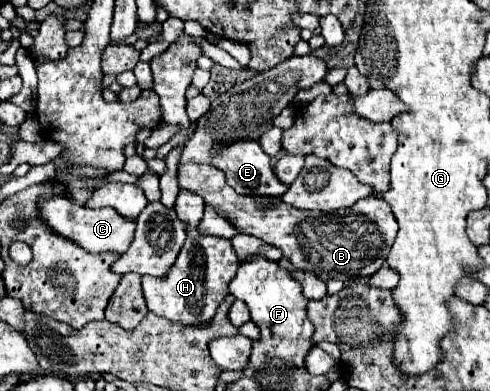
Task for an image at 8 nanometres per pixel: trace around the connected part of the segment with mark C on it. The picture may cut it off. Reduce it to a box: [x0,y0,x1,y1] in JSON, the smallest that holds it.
[40,197,136,253]

